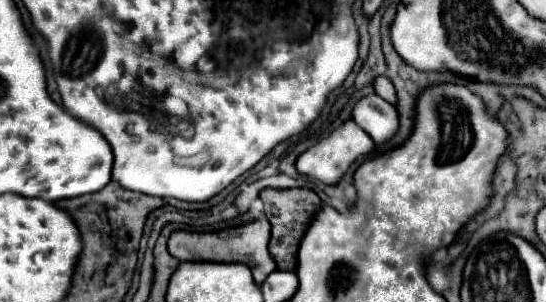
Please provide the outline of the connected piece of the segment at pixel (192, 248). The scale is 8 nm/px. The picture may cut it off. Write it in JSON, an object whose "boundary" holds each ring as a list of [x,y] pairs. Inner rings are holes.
{"boundary":[[[259,218],[247,224],[241,224],[237,228],[229,228],[229,230],[219,230],[219,232],[187,232],[187,230],[173,230],[167,242],[167,248],[171,252],[171,256],[175,256],[181,262],[189,262],[189,260],[211,260],[211,262],[243,262],[251,268],[253,272],[253,280],[257,284],[263,284],[263,280],[277,270],[275,260],[271,258],[267,244],[269,244],[269,232],[271,226],[267,222],[267,218]]]}

